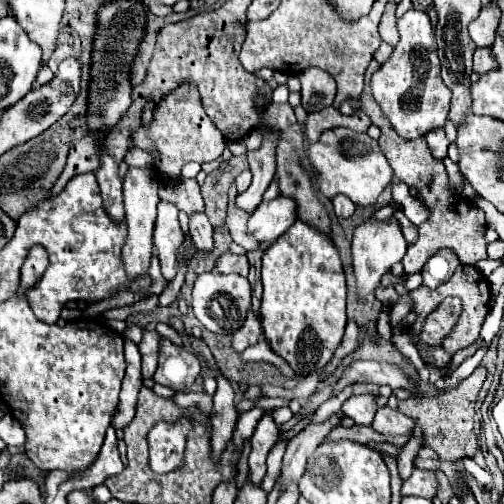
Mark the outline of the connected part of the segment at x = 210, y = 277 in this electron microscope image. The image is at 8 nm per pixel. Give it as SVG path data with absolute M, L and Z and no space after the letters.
M216 271L202 273L196 277L192 289L192 309L196 319L212 333L228 335L242 327L246 319L246 311L250 309L250 283L240 275L222 275Z

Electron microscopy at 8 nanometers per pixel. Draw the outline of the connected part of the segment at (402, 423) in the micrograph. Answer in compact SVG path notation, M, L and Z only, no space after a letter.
M380 407L376 411L374 423L372 427L378 433L410 433L414 429L414 419L406 417L404 413L400 413L398 409L390 409L390 407Z

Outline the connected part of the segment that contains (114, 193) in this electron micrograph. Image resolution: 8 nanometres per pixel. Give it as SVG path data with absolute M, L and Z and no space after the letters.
M102 155L102 167L94 173L100 185L100 195L104 199L104 209L114 223L124 221L122 207L122 181L118 177L118 165L110 155Z

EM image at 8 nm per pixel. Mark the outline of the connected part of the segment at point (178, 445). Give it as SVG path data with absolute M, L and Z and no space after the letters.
M188 419L176 423L158 423L150 435L150 467L154 473L168 473L182 465L186 435L192 429Z

